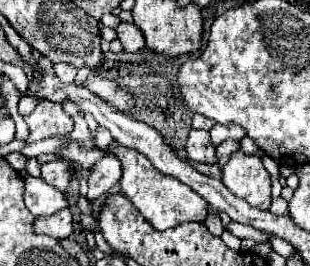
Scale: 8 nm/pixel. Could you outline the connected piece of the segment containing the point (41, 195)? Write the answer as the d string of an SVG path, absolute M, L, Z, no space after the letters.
M26 176L24 182L26 182L24 202L34 216L52 216L64 208L70 208L68 198L60 190L44 184L44 180Z

